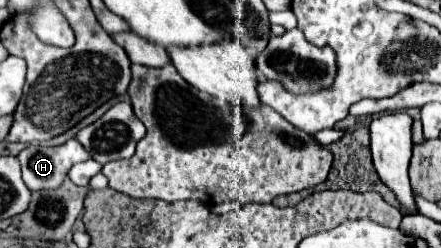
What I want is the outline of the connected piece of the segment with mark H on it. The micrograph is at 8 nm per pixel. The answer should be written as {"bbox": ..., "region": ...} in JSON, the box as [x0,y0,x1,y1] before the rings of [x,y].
{"bbox":[17,139,89,191],"region":[[[71,139],[59,147],[29,145],[17,159],[21,161],[23,181],[31,191],[53,191],[61,187],[75,163],[89,159],[89,153],[77,139]]]}

